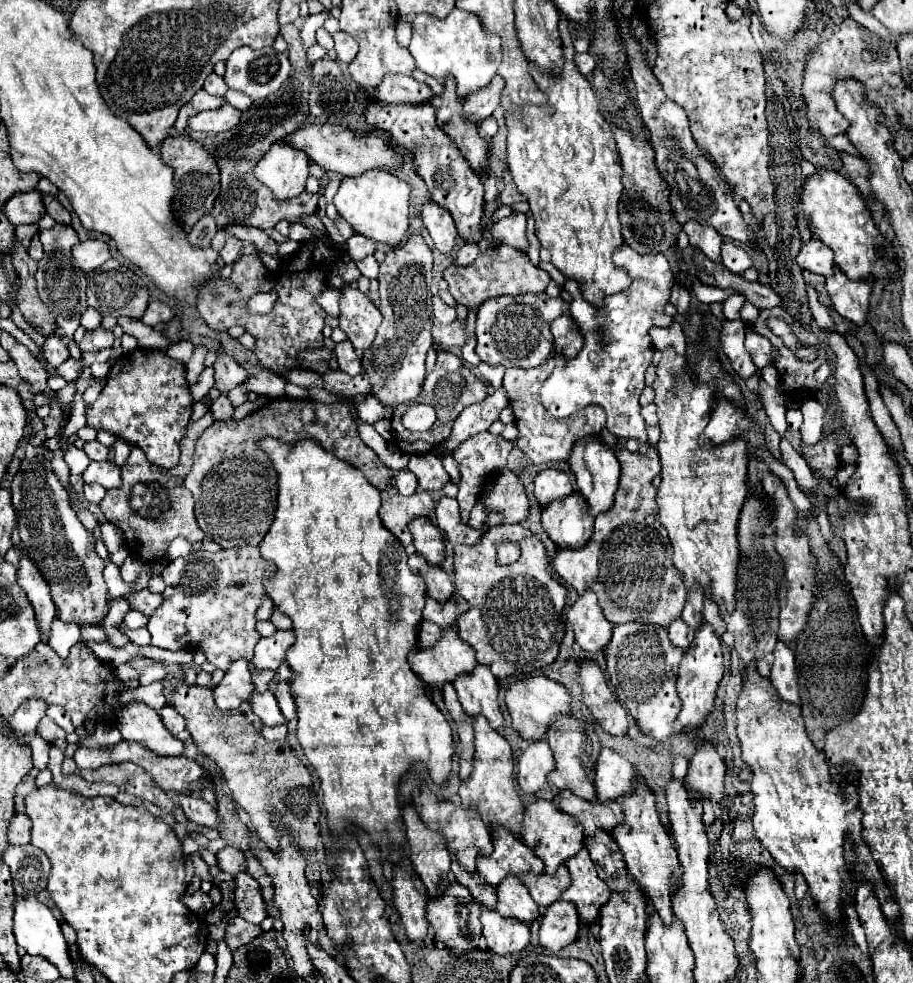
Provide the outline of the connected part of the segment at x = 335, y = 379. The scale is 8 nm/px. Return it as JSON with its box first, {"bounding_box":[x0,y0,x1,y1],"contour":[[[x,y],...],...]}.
{"bounding_box":[323,370,371,398],"contour":[[[329,370],[323,374],[323,388],[331,394],[339,394],[345,398],[353,398],[357,394],[369,394],[371,384],[365,374],[359,374],[355,378],[347,376],[341,370]]]}

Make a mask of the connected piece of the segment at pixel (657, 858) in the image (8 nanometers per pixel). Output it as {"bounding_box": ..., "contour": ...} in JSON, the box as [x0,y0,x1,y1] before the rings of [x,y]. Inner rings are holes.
{"bounding_box":[611,778,679,924],"contour":[[[641,778],[641,782],[637,782],[637,794],[629,794],[629,798],[623,798],[623,810],[625,810],[625,818],[619,826],[615,826],[611,836],[623,852],[629,874],[641,886],[643,894],[653,900],[653,906],[659,912],[659,916],[663,918],[663,922],[669,924],[671,916],[673,916],[669,896],[677,886],[677,884],[669,882],[669,876],[679,878],[679,862],[677,862],[677,852],[673,848],[671,836],[659,820],[655,792],[647,786],[647,782],[643,778]]]}

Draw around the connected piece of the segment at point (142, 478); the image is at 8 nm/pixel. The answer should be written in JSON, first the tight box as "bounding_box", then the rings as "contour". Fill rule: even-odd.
{"bounding_box":[99,400,213,562],"contour":[[[205,400],[205,406],[207,406],[207,412],[197,422],[189,424],[187,436],[181,440],[179,466],[175,466],[173,470],[157,468],[157,466],[149,464],[145,452],[141,452],[139,448],[133,446],[125,466],[121,468],[121,486],[115,490],[107,490],[107,496],[99,504],[103,516],[125,532],[127,542],[137,550],[137,554],[145,562],[155,562],[155,560],[163,558],[169,548],[169,542],[175,540],[177,536],[185,536],[193,544],[201,542],[205,536],[199,530],[195,514],[193,514],[193,496],[183,484],[183,480],[191,468],[191,456],[195,450],[195,442],[203,434],[203,430],[213,424],[211,402]]]}

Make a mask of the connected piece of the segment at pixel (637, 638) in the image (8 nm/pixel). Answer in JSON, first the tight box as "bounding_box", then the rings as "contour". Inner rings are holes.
{"bounding_box":[605,622,683,742],"contour":[[[625,622],[613,628],[613,638],[605,650],[609,680],[615,686],[617,700],[629,710],[643,734],[665,742],[673,734],[673,722],[681,710],[681,700],[675,692],[677,666],[683,650],[669,642],[663,626]]]}

